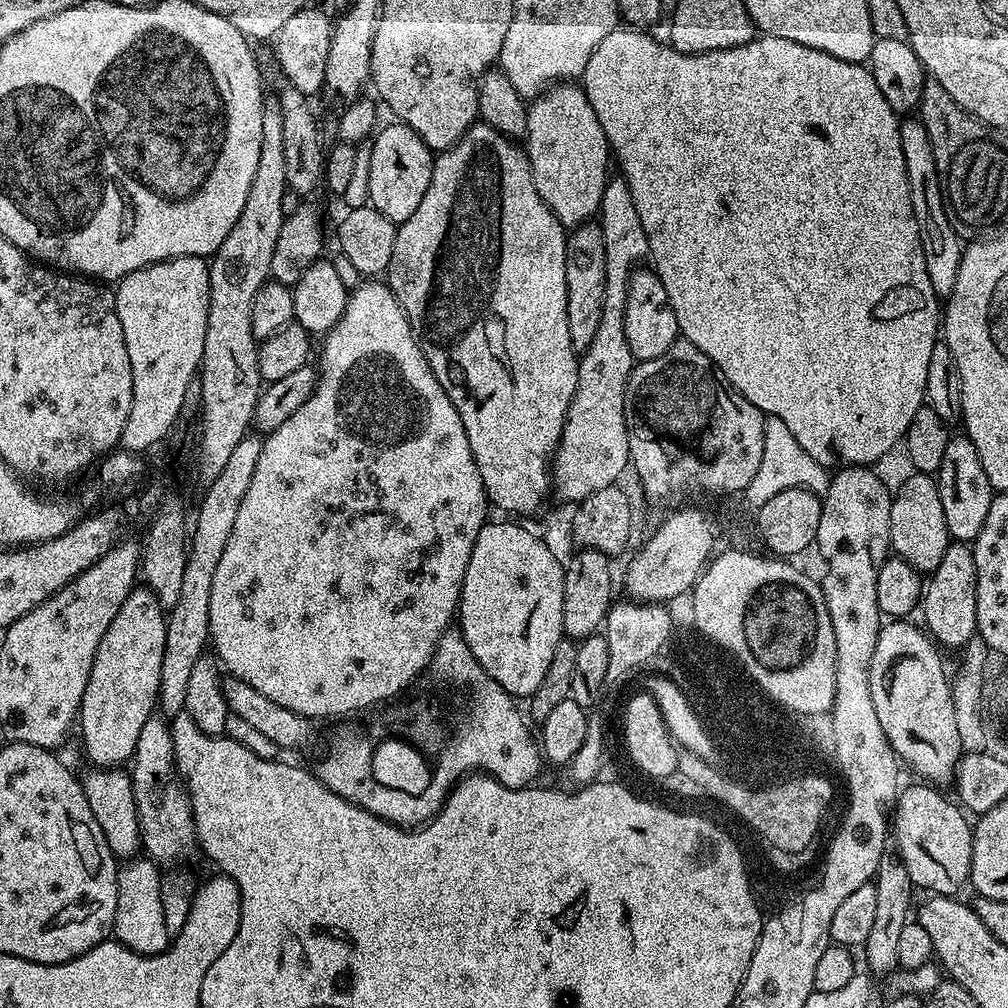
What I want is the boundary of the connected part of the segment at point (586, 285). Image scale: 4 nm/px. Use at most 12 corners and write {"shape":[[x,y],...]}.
{"shape":[[599,223],[567,237],[566,310],[578,354],[598,334],[606,298]]}

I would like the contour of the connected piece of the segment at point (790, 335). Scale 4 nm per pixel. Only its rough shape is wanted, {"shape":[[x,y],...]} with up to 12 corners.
{"shape":[[617,27],[582,87],[680,327],[829,470],[942,332],[863,63]]}

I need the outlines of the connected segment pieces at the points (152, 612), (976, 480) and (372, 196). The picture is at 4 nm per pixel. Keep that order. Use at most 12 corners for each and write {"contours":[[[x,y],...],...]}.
{"contours":[[[137,586],[102,634],[78,713],[108,770],[158,708],[166,609]],[[967,435],[949,439],[936,485],[949,537],[975,542],[994,489]],[[399,122],[370,144],[371,207],[399,226],[430,186],[434,153]]]}

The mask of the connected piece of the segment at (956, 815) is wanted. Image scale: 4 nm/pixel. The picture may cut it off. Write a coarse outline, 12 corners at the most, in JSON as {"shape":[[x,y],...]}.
{"shape":[[907,785],[895,847],[917,889],[955,897],[973,825],[943,791]]}

